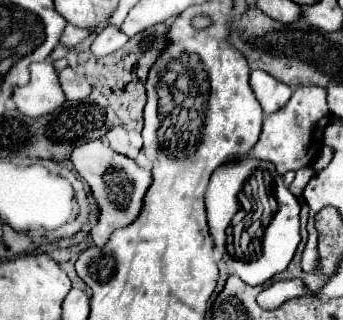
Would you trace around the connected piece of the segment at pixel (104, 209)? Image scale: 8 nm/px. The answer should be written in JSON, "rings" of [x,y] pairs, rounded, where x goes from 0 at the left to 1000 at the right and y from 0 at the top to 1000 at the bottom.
{"rings":[[[292,438],[227,450],[216,463],[216,475],[204,475],[198,500],[210,506],[227,550],[262,581],[268,613],[286,638],[292,669],[286,669],[280,706],[262,719],[262,738],[268,738],[280,769],[303,769],[332,719],[373,706],[408,669],[414,619],[420,619],[420,606],[437,581],[437,538],[408,525],[373,488],[356,488],[356,481],[332,475],[315,450],[303,450]]]}

